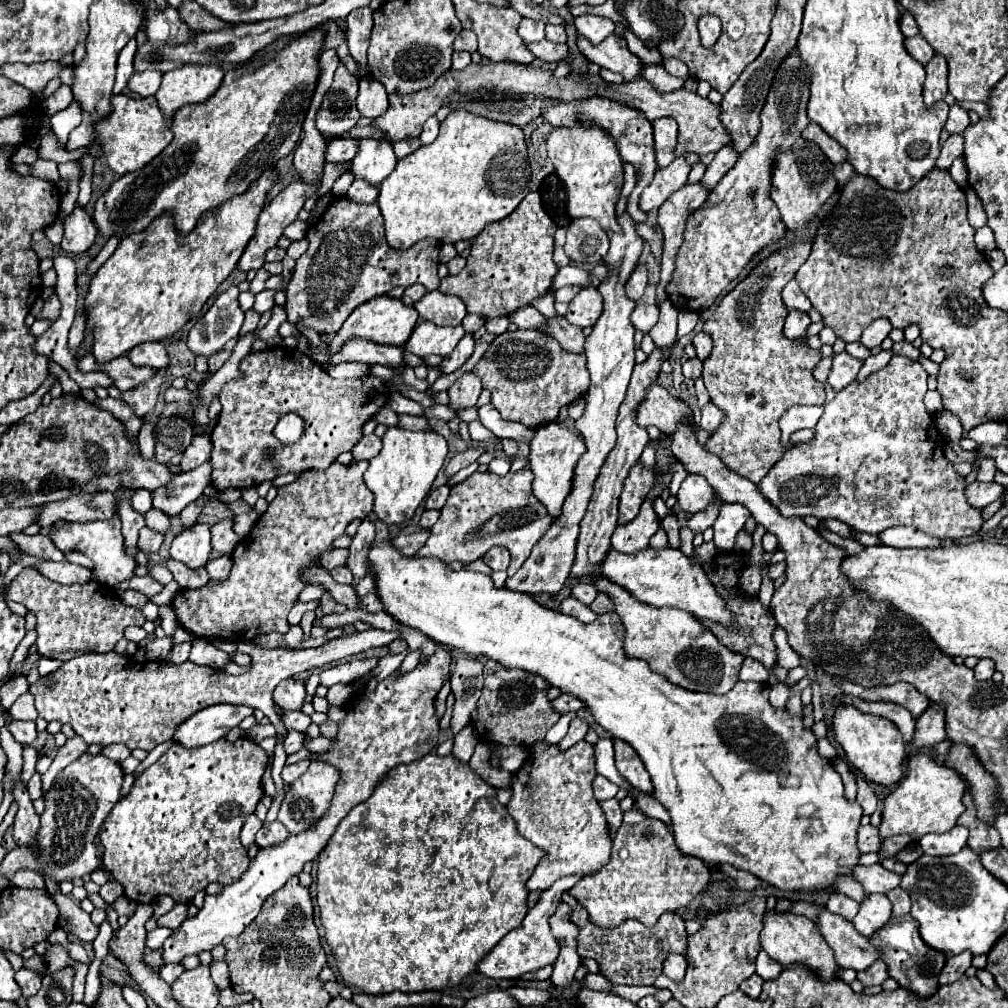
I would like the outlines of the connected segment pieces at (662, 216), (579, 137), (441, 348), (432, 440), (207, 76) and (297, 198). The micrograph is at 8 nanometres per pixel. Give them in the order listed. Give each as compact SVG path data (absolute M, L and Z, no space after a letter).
M695 183L681 187L679 191L675 191L675 195L671 195L671 199L667 199L667 203L663 203L663 207L659 207L657 225L665 235L665 243L663 243L663 259L661 259L661 279L657 285L657 307L667 299L665 287L675 271L675 255L683 243L687 217L697 207L701 207L705 199L707 199L707 189Z
M575 123L573 127L553 127L547 137L547 153L555 165L559 179L567 189L567 213L575 217L591 217L603 229L619 231L615 217L615 203L623 187L623 161L615 139L601 127Z
M423 321L415 327L411 339L405 343L405 349L419 357L425 357L431 353L445 357L455 349L455 345L463 335L465 335L465 329L461 325L439 327L431 321Z
M389 429L383 437L383 449L379 451L377 457L373 457L369 461L369 469L365 471L365 483L375 495L373 513L387 525L401 525L401 523L409 521L415 515L417 507L427 497L427 493L431 491L431 485L433 485L439 469L443 467L445 457L447 457L447 441L439 433L435 433L435 431L415 433L415 431L407 431L407 429Z
M185 65L163 75L161 87L155 93L163 115L173 117L183 105L203 103L221 85L225 71L219 65Z
M293 181L285 191L281 191L259 215L257 233L249 241L245 253L239 259L239 269L259 269L265 263L265 253L273 249L283 235L283 229L297 219L299 209L303 207L305 199L311 197L321 183L307 185L305 181Z

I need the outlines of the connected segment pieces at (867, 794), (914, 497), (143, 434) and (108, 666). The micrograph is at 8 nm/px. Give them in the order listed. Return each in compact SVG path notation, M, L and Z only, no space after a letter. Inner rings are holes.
M857 777L857 787L859 787L859 791L857 791L857 803L863 807L865 815L873 815L875 809L877 809L877 795L875 795L875 791L861 777Z
M893 355L889 365L883 367L881 371L873 373L865 383L857 383L853 381L851 385L847 385L843 391L839 391L835 395L835 399L831 403L825 405L825 413L823 417L819 419L817 423L817 437L809 443L799 443L795 449L787 451L783 455L783 459L767 473L767 477L759 483L759 491L761 495L765 495L765 499L769 499L777 511L783 515L783 517L805 517L805 515L815 515L817 519L839 519L843 523L847 523L849 527L853 527L855 531L863 531L863 533L881 533L885 531L887 527L895 527L895 525L913 525L915 529L923 531L923 533L929 533L933 537L939 537L939 539L959 539L959 537L967 537L967 535L975 535L981 525L983 525L983 519L981 519L981 509L975 509L967 503L967 497L965 497L965 481L961 475L955 473L953 465L945 459L943 455L943 447L945 447L945 439L939 435L939 431L935 429L935 419L933 415L925 409L923 405L923 397L927 393L927 371L923 369L923 365L919 361L913 361L909 357L901 357L901 355Z
M143 421L141 431L139 431L139 437L137 437L141 455L143 455L145 459L153 459L153 455L155 455L155 447L153 447L153 429L155 429L153 423Z
M369 629L363 633L343 635L333 639L317 649L305 651L289 651L289 649L259 649L253 647L253 669L245 675L231 677L219 669L207 665L195 665L185 661L175 665L171 661L145 661L133 663L129 657L123 657L115 651L111 653L87 653L75 657L63 667L47 677L39 677L29 691L35 695L35 707L39 717L45 721L61 721L69 723L73 731L83 737L89 745L111 745L123 743L129 749L145 749L151 751L155 745L165 743L173 737L173 731L197 711L217 705L217 703L235 703L249 705L259 711L276 728L276 740L281 741L287 736L288 729L277 717L275 703L271 701L273 689L287 677L301 675L307 669L329 665L331 661L341 661L345 657L357 655L361 651L369 651L373 647L389 645L393 639L399 639L399 631L381 631ZM47 681L55 681L55 687L47 687Z

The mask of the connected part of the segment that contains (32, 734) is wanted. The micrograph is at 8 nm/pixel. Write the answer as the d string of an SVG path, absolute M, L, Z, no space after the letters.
M11 721L9 727L11 727L15 741L19 741L23 745L31 745L37 739L35 721Z

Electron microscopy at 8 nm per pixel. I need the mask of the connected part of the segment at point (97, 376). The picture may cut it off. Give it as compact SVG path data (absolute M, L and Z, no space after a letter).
M75 369L73 373L69 373L69 377L81 387L81 389L85 389L85 387L95 387L95 385L101 385L101 387L109 387L109 385L113 385L111 383L111 379L105 375L105 373L81 373L79 369Z

